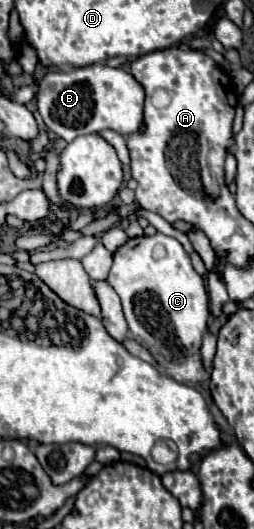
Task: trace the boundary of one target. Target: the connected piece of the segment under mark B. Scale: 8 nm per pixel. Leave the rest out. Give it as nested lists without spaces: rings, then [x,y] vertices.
[[[92,64],[86,68],[48,72],[38,82],[38,112],[46,126],[66,142],[76,136],[94,134],[110,128],[122,136],[144,132],[144,88],[142,84],[122,68],[110,68],[106,64]]]

